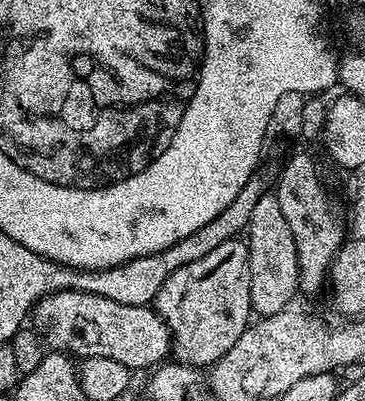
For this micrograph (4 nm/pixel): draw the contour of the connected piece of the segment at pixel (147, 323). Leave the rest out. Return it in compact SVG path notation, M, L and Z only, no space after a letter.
M65 289L49 293L34 304L33 328L51 350L65 351L71 358L103 357L116 359L132 371L153 370L171 356L170 329L150 305L129 305L104 299L104 295L92 295Z

